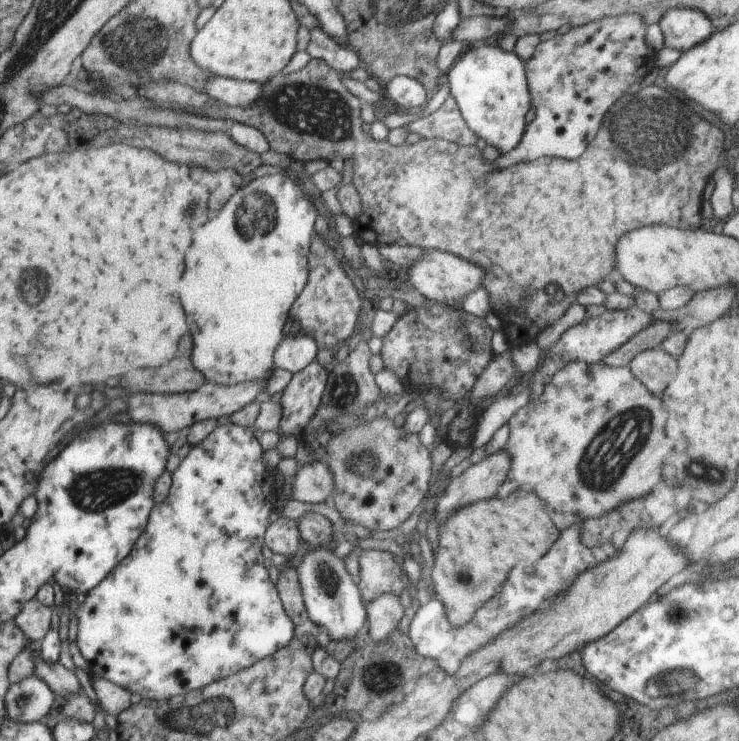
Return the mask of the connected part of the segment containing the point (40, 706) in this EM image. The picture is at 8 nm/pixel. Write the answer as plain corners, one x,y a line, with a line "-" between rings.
35,677
25,678
9,690
10,719
19,723
40,722
54,704
52,688

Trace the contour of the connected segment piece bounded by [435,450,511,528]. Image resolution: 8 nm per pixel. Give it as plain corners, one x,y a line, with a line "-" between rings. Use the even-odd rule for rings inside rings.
500,450
497,453
485,457
482,461
470,467
464,471
460,476
452,478
448,482
444,493
440,495
437,505
435,505
438,528
440,525
444,525
448,519
451,518
453,512
458,513
464,507
474,505
480,501
486,501
494,499
496,492
498,492
498,486
506,480
511,467
511,460
508,453
504,450

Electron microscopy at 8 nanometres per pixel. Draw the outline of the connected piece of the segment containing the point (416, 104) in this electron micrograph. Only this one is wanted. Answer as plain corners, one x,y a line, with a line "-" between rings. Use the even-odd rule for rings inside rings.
398,75
383,86
383,95
396,107
403,106
412,110
422,109
429,100
425,86
406,75

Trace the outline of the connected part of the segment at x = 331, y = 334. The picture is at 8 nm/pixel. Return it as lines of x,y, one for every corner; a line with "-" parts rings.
314,234
308,253
309,273
304,290
290,307
289,318
300,326
300,331
315,340
320,349
336,351
342,344
354,340
360,310
366,305
362,294
354,286
342,267
343,259
338,249
333,249
319,235

